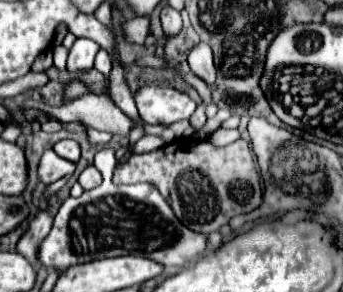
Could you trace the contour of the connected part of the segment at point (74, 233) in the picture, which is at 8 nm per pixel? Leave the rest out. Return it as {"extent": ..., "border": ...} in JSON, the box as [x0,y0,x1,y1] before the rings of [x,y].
{"extent":[38,147,208,275],"border":[[[104,147],[96,153],[94,165],[104,175],[100,187],[84,191],[78,199],[68,197],[54,217],[54,225],[38,247],[38,261],[48,271],[62,275],[72,265],[98,261],[102,257],[140,255],[162,263],[164,267],[184,267],[206,253],[208,237],[196,233],[180,223],[170,203],[160,195],[152,183],[116,185],[112,171],[116,165],[116,151]]]}

